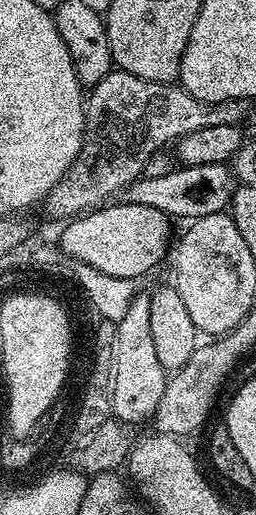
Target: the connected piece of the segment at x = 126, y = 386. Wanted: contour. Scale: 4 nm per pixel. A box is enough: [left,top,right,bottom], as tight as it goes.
[115,295,166,427]

